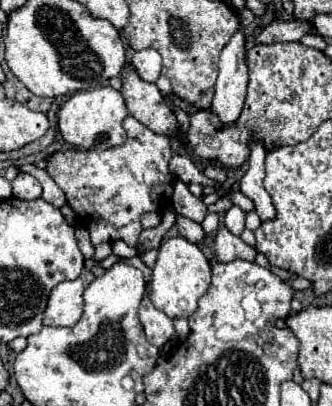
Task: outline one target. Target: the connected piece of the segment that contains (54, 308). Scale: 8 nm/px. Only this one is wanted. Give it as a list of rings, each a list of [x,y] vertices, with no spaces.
[[[83,280],[57,284],[43,312],[45,326],[75,326],[83,314]]]

